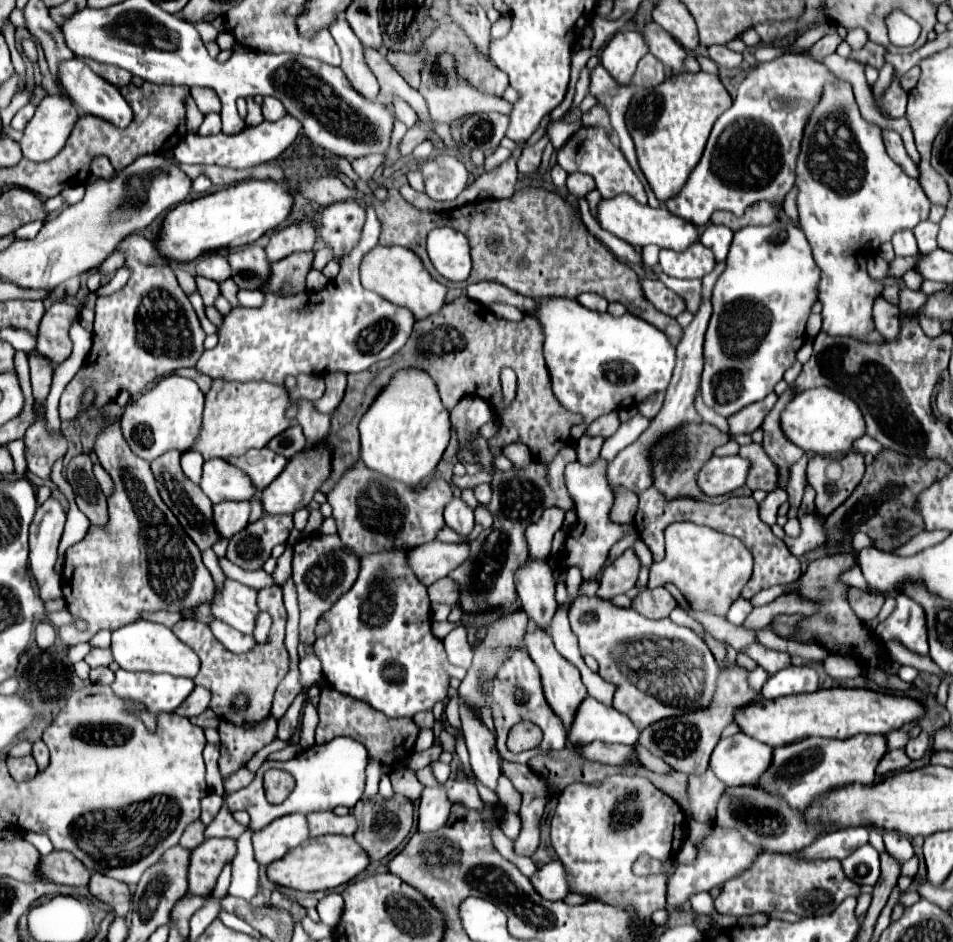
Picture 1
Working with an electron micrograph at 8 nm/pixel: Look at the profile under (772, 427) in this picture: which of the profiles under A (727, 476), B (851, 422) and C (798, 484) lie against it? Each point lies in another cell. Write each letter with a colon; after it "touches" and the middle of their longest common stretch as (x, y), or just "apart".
A: apart
B: touches (783, 430)
C: touches (790, 469)

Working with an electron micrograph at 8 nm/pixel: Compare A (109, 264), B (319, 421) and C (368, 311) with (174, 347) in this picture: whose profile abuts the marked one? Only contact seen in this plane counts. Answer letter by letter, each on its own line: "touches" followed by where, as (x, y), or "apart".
A: touches (122, 255)
B: apart
C: touches (199, 358)

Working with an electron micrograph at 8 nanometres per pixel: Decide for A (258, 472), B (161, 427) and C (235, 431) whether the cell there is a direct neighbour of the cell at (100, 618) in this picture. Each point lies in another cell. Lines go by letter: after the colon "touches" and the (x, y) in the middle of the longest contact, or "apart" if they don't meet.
A: apart
B: touches (129, 445)
C: apart

